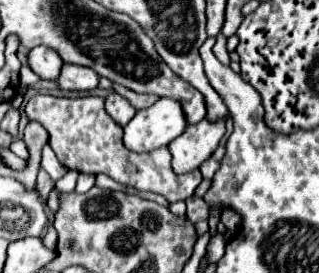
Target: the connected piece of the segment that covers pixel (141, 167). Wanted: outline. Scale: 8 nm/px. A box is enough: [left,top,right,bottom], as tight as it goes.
[24,95,202,203]

